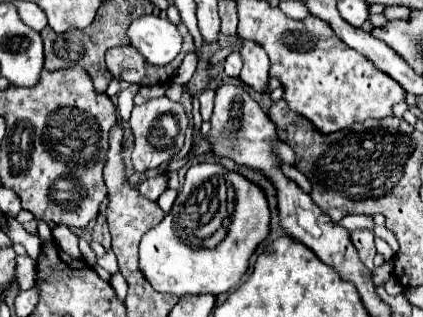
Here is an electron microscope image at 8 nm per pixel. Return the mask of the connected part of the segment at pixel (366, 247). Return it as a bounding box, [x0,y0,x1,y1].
[351,229,375,269]

